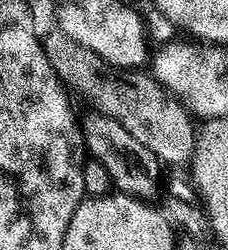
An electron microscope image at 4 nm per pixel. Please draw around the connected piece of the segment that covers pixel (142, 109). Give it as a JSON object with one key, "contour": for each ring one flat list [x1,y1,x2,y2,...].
{"contour":[[63,37,61,41,58,54,50,54,50,63,67,91,75,95,78,93,90,105,87,107,104,116,112,116,116,124,128,128,139,144,144,144,148,152,158,157,159,163,178,166,181,162,189,163,193,159,195,119,185,104,175,94,169,93,156,77,142,74,146,72,141,69,119,70,117,66,96,56,92,48,84,48,84,44,76,44,76,40,68,37]]}

